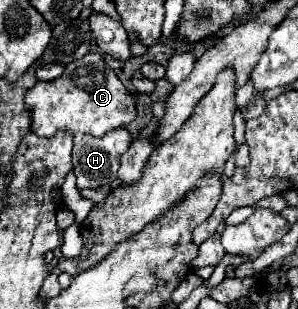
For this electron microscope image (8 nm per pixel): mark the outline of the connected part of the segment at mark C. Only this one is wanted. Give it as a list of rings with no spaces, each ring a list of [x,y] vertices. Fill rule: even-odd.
[[[97,52],[85,54],[81,60],[67,64],[61,78],[53,82],[37,82],[27,92],[27,104],[33,106],[31,130],[37,136],[53,136],[59,130],[103,136],[113,128],[127,126],[137,116],[133,96]]]

